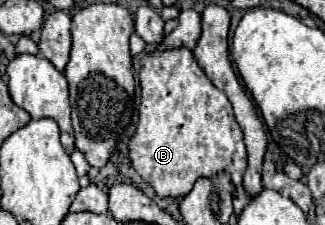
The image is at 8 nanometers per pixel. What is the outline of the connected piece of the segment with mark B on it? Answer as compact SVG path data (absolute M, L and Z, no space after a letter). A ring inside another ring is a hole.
M189 48L171 50L151 50L141 58L139 70L141 84L141 104L139 122L135 134L131 136L127 150L129 162L139 172L139 176L157 192L161 198L183 198L191 192L199 178L215 178L221 172L231 176L233 188L241 184L243 170L247 164L247 150L243 142L243 132L233 118L233 108L227 96L213 86L213 82L199 68L193 52Z

